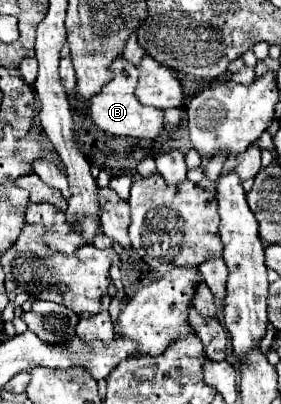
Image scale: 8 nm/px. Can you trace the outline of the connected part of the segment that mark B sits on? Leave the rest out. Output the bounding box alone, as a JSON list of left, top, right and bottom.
[90,59,164,139]

